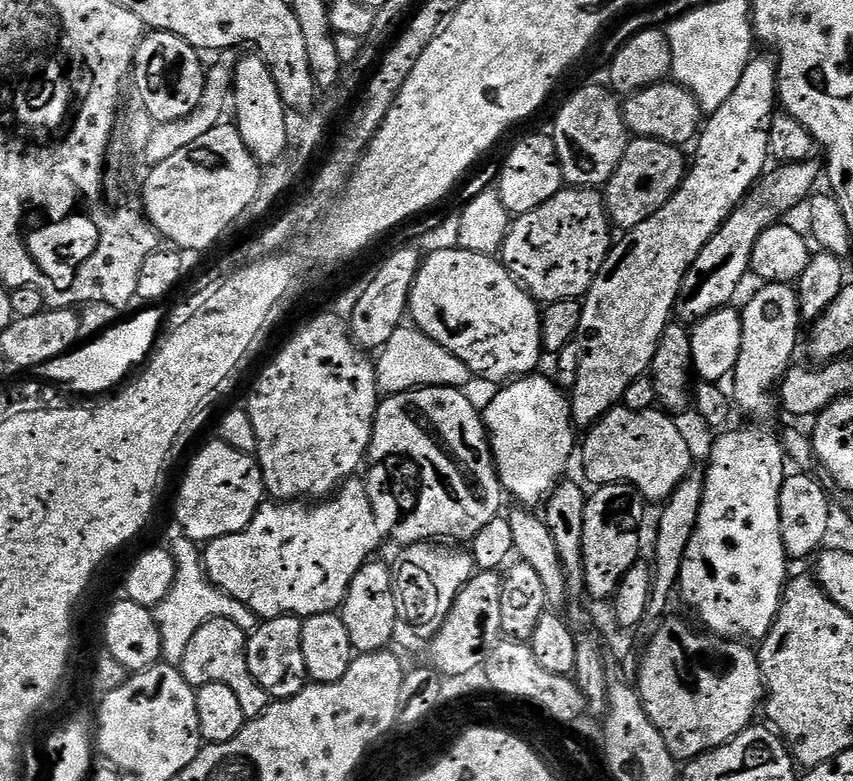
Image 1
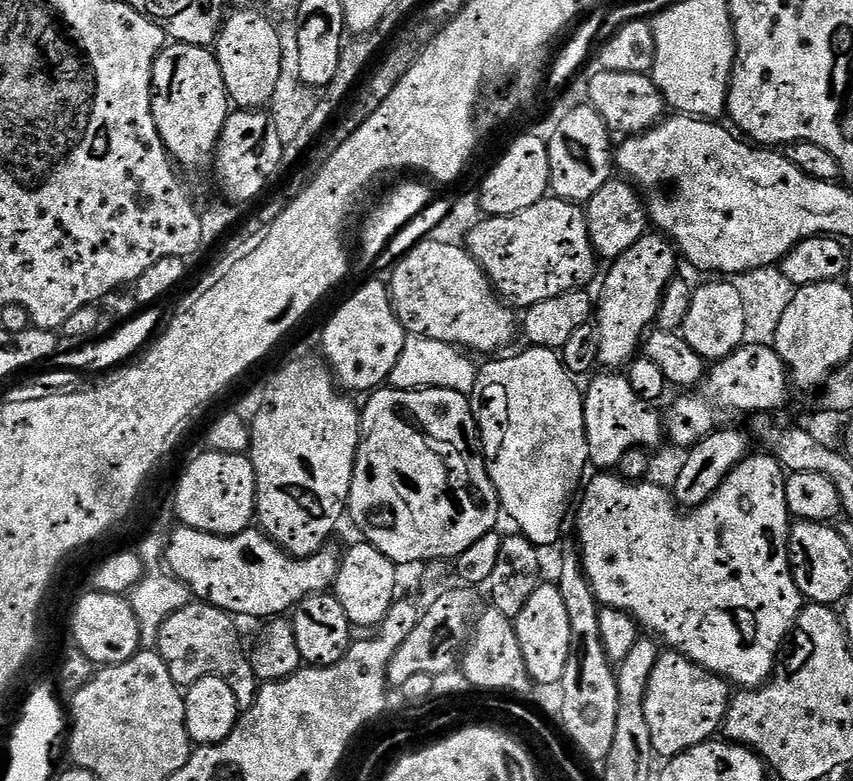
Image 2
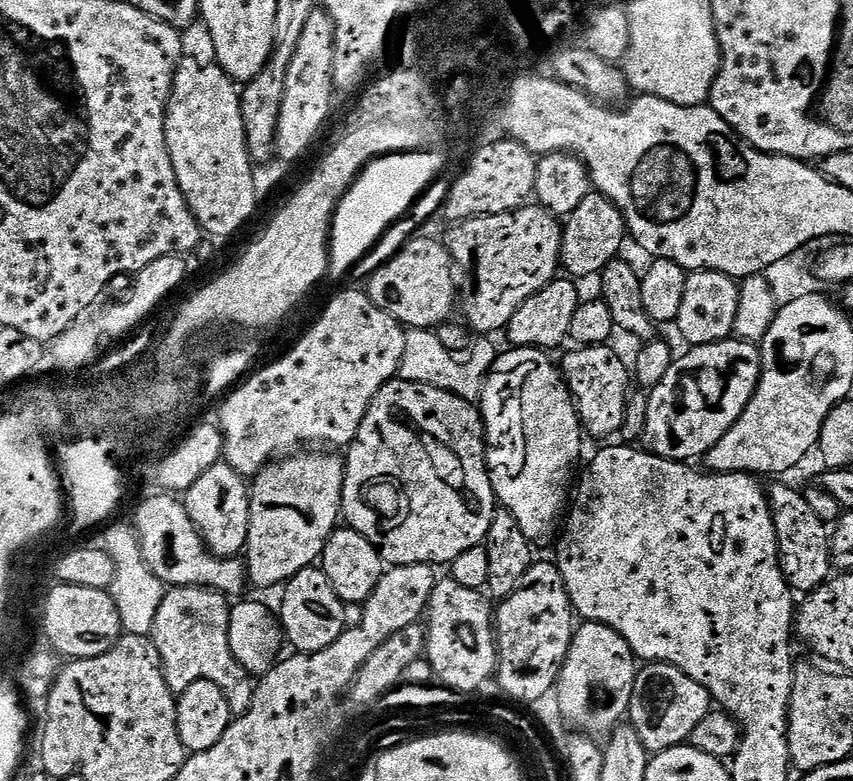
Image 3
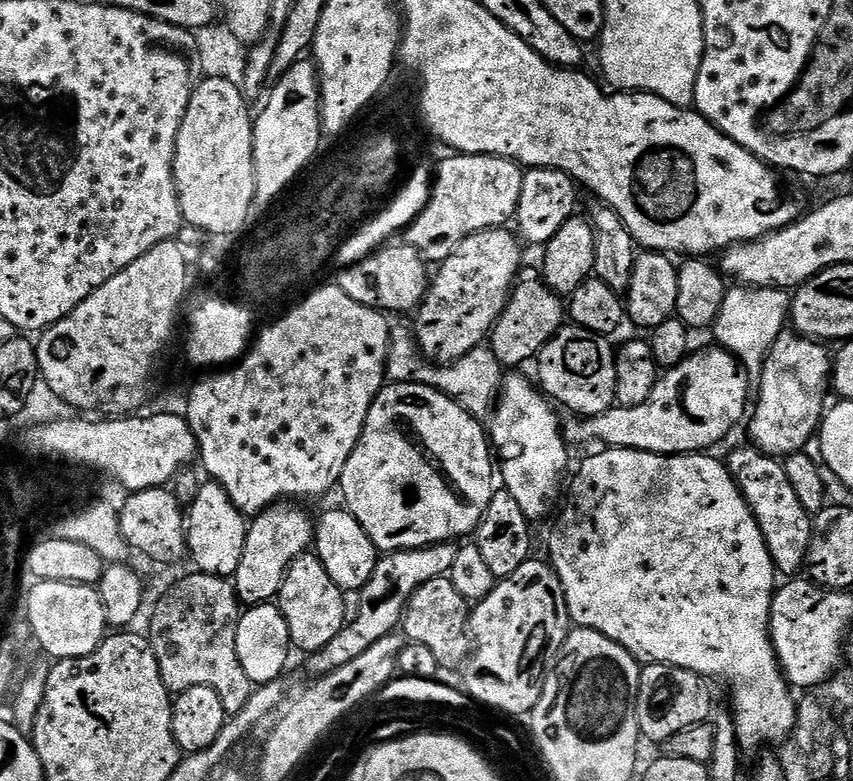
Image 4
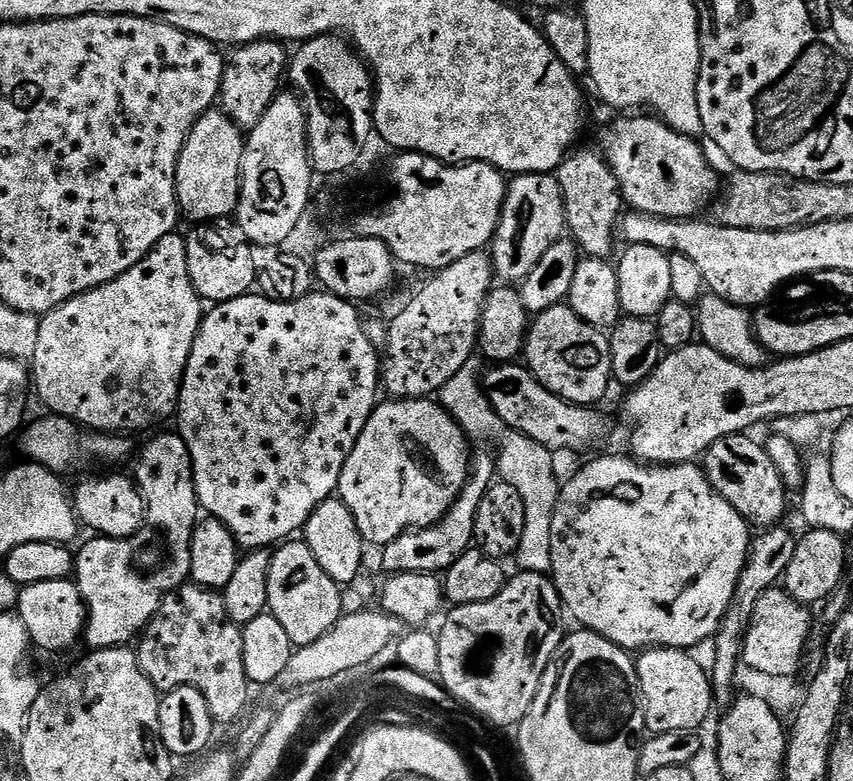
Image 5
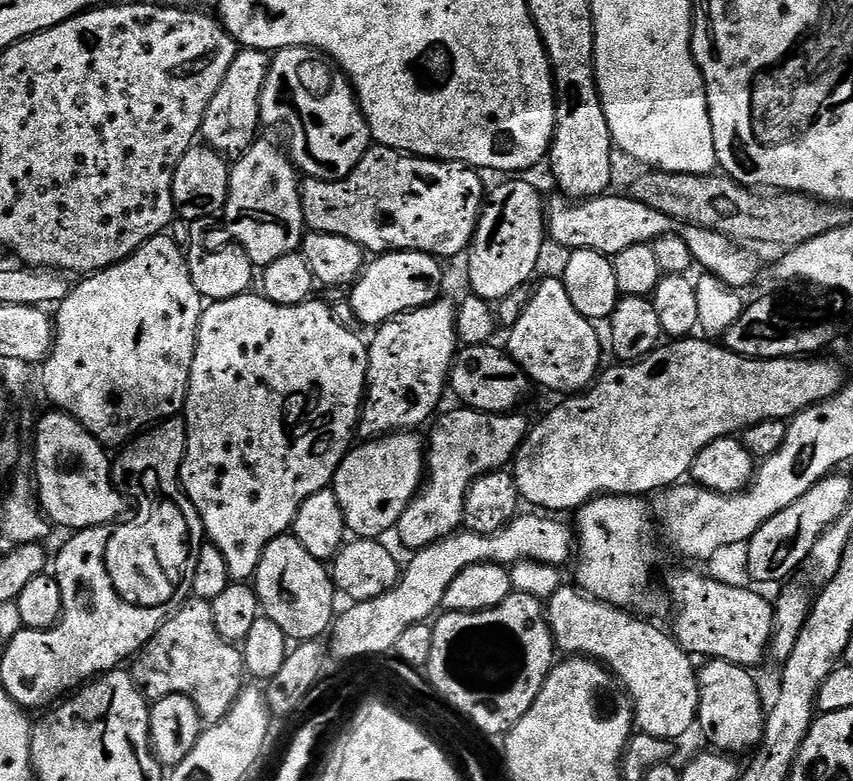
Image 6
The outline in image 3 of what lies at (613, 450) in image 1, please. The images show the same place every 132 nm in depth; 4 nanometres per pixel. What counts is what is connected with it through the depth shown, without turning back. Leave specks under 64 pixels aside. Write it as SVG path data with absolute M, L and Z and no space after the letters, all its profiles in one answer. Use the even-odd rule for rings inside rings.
M589 344L577 347L576 352L572 352L562 363L564 381L568 383L568 389L576 401L576 410L580 414L580 423L583 431L592 436L613 436L619 433L621 426L624 425L624 415L628 406L630 387L630 368L624 365L624 360L612 349L612 346L602 344Z

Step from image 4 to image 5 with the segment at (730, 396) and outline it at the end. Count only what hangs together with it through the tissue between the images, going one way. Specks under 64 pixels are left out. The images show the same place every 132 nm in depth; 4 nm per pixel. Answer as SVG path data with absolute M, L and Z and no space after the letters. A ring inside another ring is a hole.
M519 363L497 364L483 373L482 383L490 406L514 430L518 430L535 444L542 445L553 454L559 452L584 452L600 444L608 436L608 420L597 409L583 404L571 404L555 396L546 386L533 378L527 367Z

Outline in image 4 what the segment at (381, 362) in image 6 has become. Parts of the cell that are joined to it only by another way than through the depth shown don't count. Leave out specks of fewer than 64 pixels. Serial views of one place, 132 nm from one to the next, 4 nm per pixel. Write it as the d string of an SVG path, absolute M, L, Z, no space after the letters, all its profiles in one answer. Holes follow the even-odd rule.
M503 227L470 234L450 258L442 261L437 272L435 269L428 293L414 316L414 335L425 360L453 364L489 339L496 320L512 295L512 285L522 271L521 241L515 231L508 231Z

